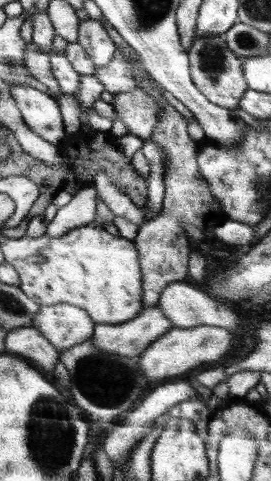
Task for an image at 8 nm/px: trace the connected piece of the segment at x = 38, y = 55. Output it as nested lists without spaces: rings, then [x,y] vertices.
[[[30,41],[27,43],[23,61],[30,76],[42,82],[52,92],[60,95],[60,97],[64,95],[54,78],[54,74],[52,74],[50,55],[48,52],[45,52],[38,44]]]

